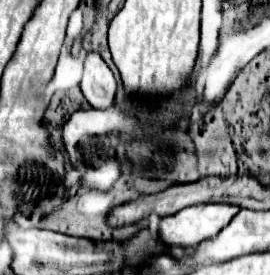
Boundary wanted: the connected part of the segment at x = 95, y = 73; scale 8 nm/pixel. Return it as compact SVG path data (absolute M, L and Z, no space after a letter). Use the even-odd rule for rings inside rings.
M88 53L84 59L84 75L82 75L82 93L94 109L108 109L114 103L116 95L116 79L108 65L102 61L98 53Z

